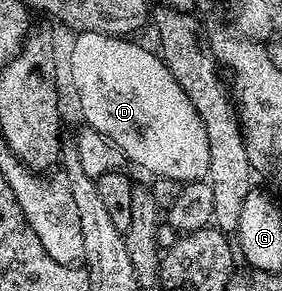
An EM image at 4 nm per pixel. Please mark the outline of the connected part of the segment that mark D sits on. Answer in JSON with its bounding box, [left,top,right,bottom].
[75,33,210,184]

